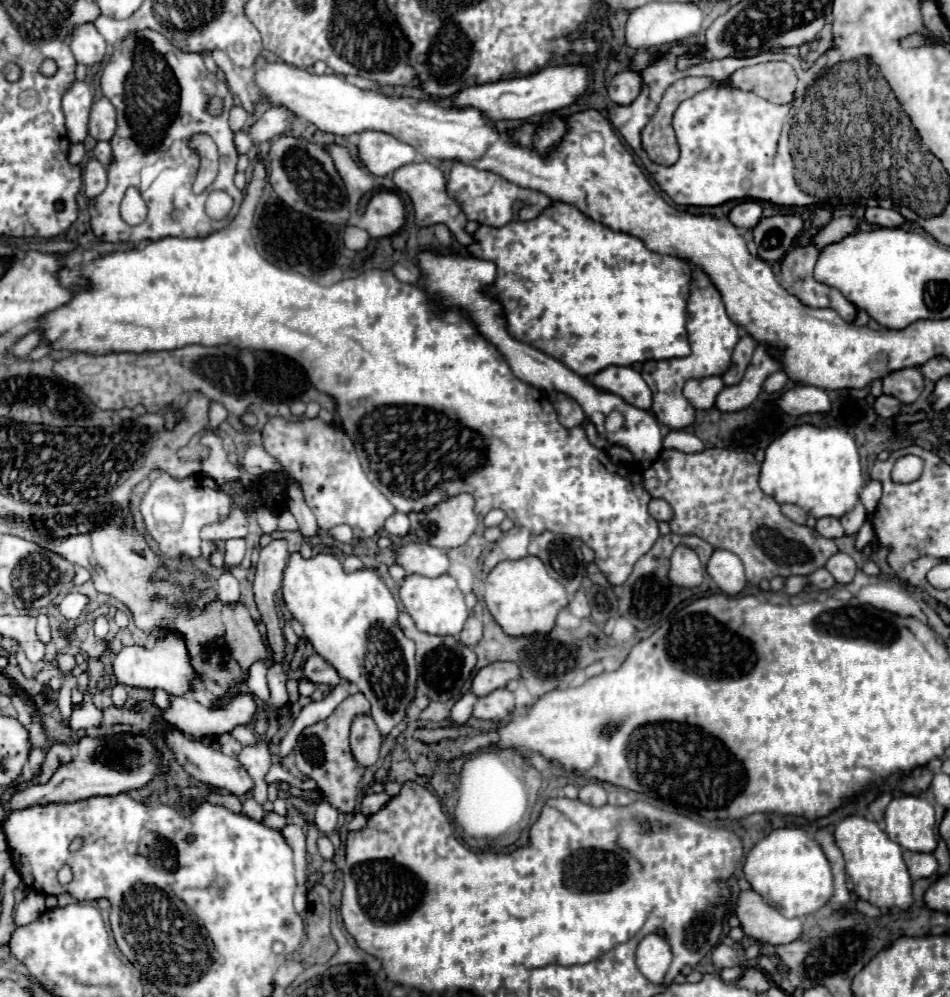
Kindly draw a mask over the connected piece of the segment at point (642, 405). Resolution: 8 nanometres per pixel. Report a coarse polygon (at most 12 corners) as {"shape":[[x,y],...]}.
{"shape":[[606,367],[592,385],[638,409],[652,405],[632,367]]}

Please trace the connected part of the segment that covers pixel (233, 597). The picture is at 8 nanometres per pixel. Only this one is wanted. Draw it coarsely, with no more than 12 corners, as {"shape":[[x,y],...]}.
{"shape":[[230,573],[218,579],[215,590],[222,602],[240,603],[238,581]]}

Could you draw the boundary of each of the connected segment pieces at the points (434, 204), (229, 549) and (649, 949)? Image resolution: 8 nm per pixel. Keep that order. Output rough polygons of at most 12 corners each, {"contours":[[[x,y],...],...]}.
{"contours":[[[428,163],[394,173],[412,199],[416,225],[448,225],[462,247],[466,215],[446,193],[444,173]],[[244,539],[226,541],[226,567],[240,565]],[[646,935],[636,949],[636,965],[646,979],[662,979],[658,956],[671,962],[670,943]]]}

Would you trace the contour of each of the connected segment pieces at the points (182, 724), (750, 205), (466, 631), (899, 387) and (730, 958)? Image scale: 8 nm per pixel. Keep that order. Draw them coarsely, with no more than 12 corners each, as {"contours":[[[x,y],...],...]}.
{"contours":[[[234,693],[218,709],[172,697],[164,719],[190,737],[230,733],[258,705]],[[756,201],[738,203],[730,221],[742,229],[754,229],[762,219]],[[468,617],[460,641],[474,647],[482,639],[480,617]],[[918,367],[884,377],[884,393],[914,403],[924,391]],[[724,945],[712,949],[712,963],[720,969],[740,961],[738,951]]]}

